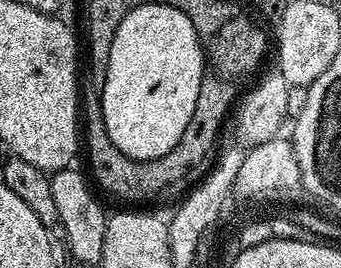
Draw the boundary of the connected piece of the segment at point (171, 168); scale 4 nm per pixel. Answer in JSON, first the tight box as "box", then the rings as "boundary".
{"box":[83,75,235,201],"boundary":[[[209,75],[203,79],[193,116],[189,117],[180,140],[173,149],[165,153],[164,157],[142,162],[140,159],[131,158],[121,152],[112,144],[112,138],[105,129],[104,113],[100,113],[99,131],[83,131],[83,147],[85,155],[87,151],[90,169],[88,172],[92,182],[119,199],[143,201],[169,185],[175,184],[201,164],[210,153],[227,113],[230,114],[231,108],[229,107],[235,95],[230,86],[232,84],[228,80],[217,75],[212,76]]]}

